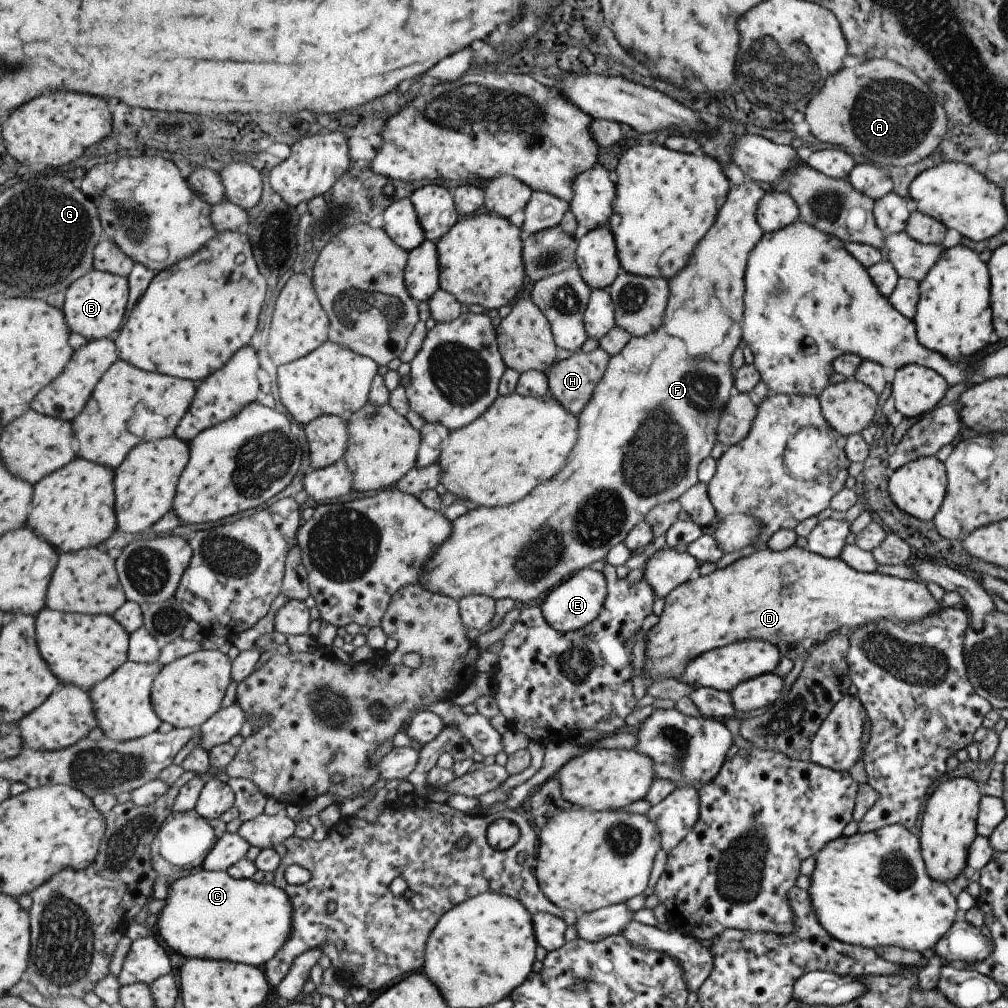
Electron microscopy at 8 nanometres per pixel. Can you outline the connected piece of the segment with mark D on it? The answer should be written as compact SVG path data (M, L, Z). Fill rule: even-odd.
M796 545L789 546L789 548L785 548L785 550L781 551L773 551L768 548L761 551L753 551L749 556L739 558L732 564L729 564L729 566L721 568L721 570L717 568L707 576L699 576L695 578L695 580L689 580L689 582L679 584L679 586L677 586L664 600L665 605L663 606L663 611L659 614L657 624L655 624L655 628L649 632L649 638L646 640L646 663L643 672L645 672L645 683L647 686L653 684L653 682L657 682L657 680L681 676L681 672L685 670L685 666L687 666L689 660L693 660L693 658L700 656L703 652L709 652L709 650L714 650L738 641L758 639L765 640L769 643L779 642L780 640L787 643L799 643L807 636L812 639L814 643L817 643L827 640L833 632L846 632L848 630L853 630L853 628L861 628L861 626L865 626L865 624L875 624L875 622L879 622L879 620L897 620L897 622L903 622L903 624L913 624L915 620L921 620L923 616L929 616L929 614L941 610L941 604L933 599L931 594L927 591L926 584L922 582L917 583L913 580L901 580L893 576L879 574L876 571L858 572L850 568L838 557L826 558L819 554L798 548Z

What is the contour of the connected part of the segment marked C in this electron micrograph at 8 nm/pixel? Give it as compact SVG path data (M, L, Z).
M201 867L199 870L194 871L192 875L185 876L184 879L179 879L171 886L168 887L168 897L166 903L161 909L158 915L158 932L163 941L167 943L169 947L179 955L182 955L186 959L189 958L201 958L212 959L221 961L232 961L242 964L249 964L259 966L265 966L277 954L284 948L293 932L293 900L289 897L289 894L285 892L283 888L279 888L275 884L267 884L265 882L257 883L251 879L235 879L232 878L227 871L209 871L207 868Z

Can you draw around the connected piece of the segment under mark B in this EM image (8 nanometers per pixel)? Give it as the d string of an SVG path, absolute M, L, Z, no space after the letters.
M92 269L72 284L66 293L63 308L71 331L80 334L87 341L114 338L127 318L130 284L127 277Z

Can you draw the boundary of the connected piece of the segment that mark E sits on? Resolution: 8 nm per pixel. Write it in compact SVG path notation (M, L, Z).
M585 569L577 572L577 575L569 578L560 587L555 588L541 606L545 618L552 625L552 628L558 632L567 633L588 627L589 624L593 623L604 611L607 599L608 578L603 572Z

